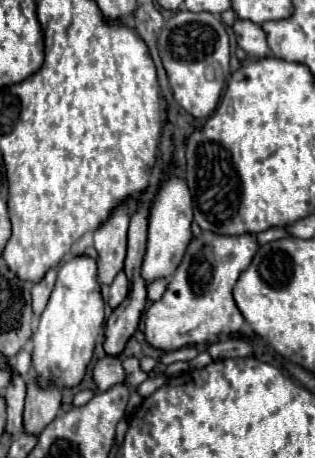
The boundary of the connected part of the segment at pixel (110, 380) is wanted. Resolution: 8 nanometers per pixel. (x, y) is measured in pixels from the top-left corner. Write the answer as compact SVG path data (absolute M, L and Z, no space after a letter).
M103 357L103 359L99 359L97 365L93 367L93 379L95 379L95 383L101 391L111 389L111 385L125 383L127 373L123 369L121 357Z

